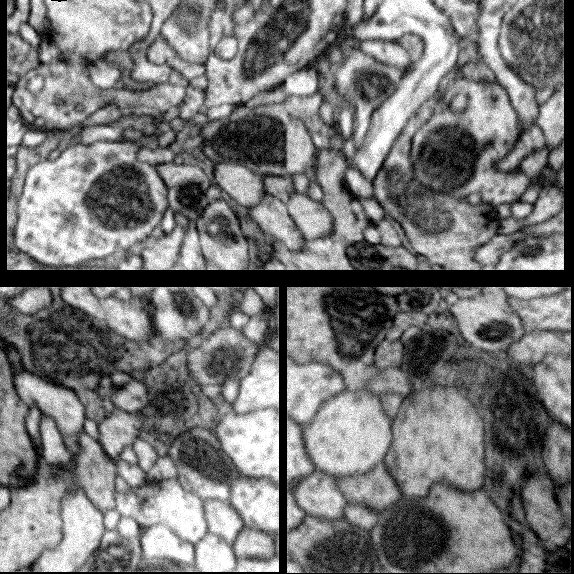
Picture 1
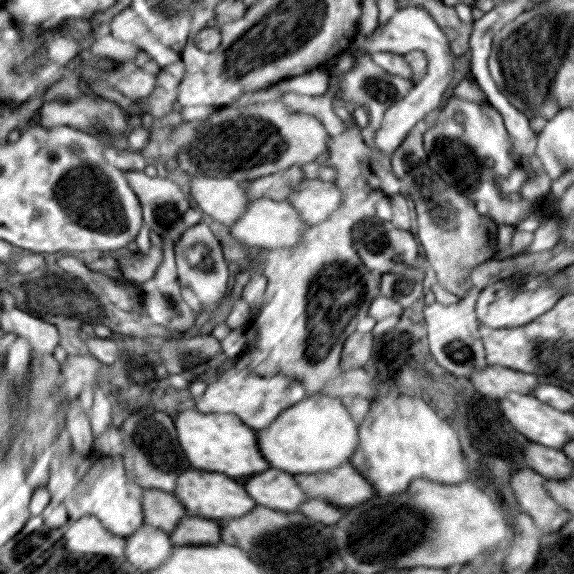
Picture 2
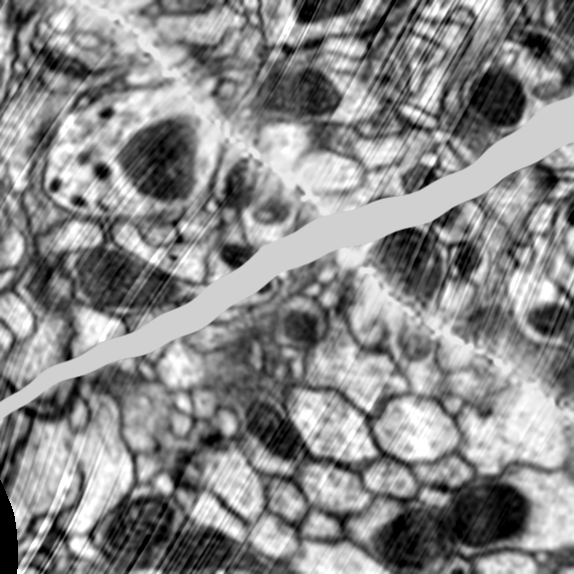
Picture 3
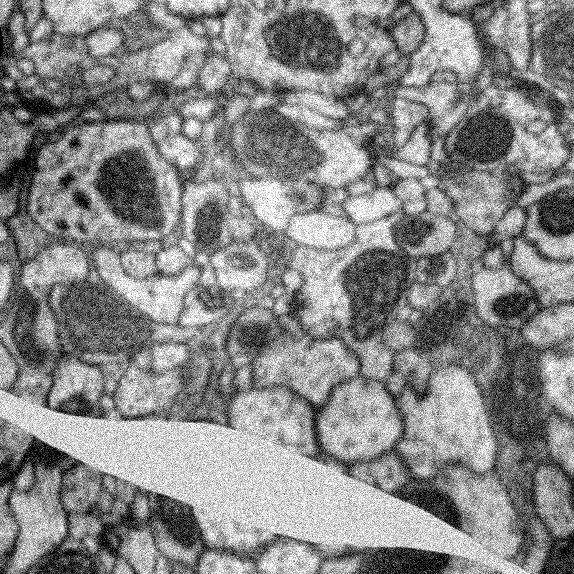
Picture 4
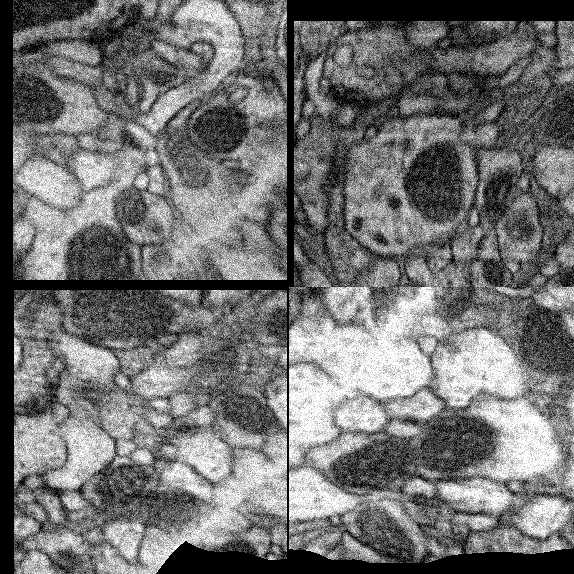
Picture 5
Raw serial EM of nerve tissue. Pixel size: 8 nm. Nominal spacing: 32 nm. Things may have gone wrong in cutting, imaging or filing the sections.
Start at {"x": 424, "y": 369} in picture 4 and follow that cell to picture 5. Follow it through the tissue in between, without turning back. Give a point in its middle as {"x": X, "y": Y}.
{"x": 432, "y": 325}

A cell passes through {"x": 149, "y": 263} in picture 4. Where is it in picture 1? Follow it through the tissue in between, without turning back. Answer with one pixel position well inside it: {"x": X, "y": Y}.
{"x": 131, "y": 265}

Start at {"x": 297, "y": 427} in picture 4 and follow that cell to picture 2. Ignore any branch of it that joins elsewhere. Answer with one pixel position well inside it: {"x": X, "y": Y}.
{"x": 216, "y": 442}

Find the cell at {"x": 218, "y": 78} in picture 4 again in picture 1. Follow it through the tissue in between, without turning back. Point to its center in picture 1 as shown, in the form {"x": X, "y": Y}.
{"x": 195, "y": 98}

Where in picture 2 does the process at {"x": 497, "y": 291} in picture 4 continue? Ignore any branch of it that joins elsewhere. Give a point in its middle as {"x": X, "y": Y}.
{"x": 453, "y": 339}

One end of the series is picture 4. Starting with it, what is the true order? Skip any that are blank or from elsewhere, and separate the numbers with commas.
4, 3, 5, 1, 2

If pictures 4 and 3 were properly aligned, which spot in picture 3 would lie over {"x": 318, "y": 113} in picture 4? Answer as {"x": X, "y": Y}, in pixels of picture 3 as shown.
{"x": 339, "y": 56}

